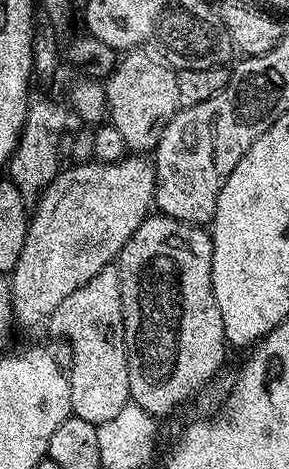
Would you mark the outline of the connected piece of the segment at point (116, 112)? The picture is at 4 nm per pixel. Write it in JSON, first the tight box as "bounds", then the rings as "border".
{"bounds":[104,49,181,153],"border":[[[144,49],[127,52],[108,74],[104,83],[107,118],[110,125],[122,133],[129,152],[148,153],[155,149],[168,122],[181,110],[176,76],[173,68]]]}

